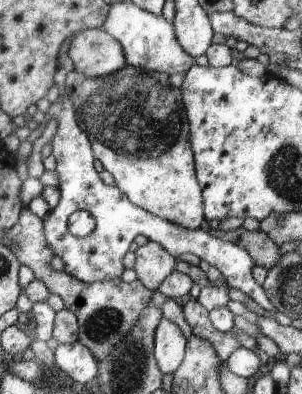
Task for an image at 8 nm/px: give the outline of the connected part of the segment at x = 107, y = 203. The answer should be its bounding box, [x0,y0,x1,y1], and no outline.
[43,95,276,312]

